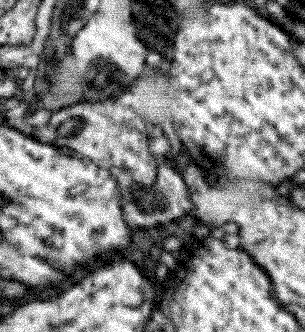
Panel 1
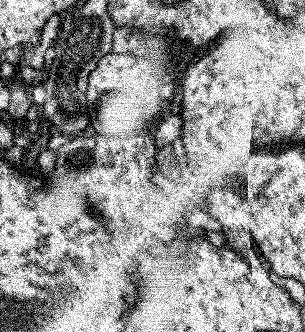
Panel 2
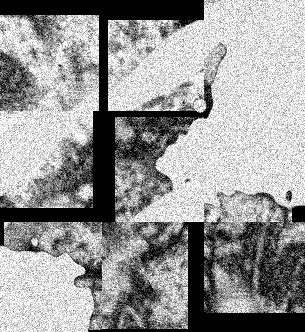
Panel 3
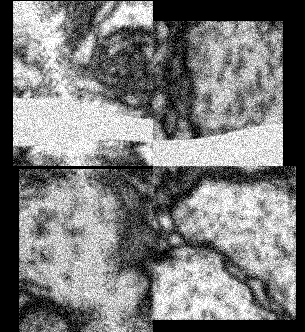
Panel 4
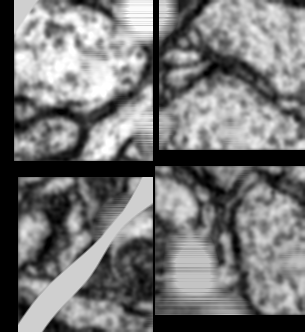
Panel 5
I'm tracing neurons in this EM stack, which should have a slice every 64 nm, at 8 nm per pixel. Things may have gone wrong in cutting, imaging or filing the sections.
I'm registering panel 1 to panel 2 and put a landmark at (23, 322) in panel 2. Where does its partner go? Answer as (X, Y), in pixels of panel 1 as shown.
(42, 302)

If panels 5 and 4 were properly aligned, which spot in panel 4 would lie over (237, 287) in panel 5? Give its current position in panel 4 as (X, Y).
(201, 132)

